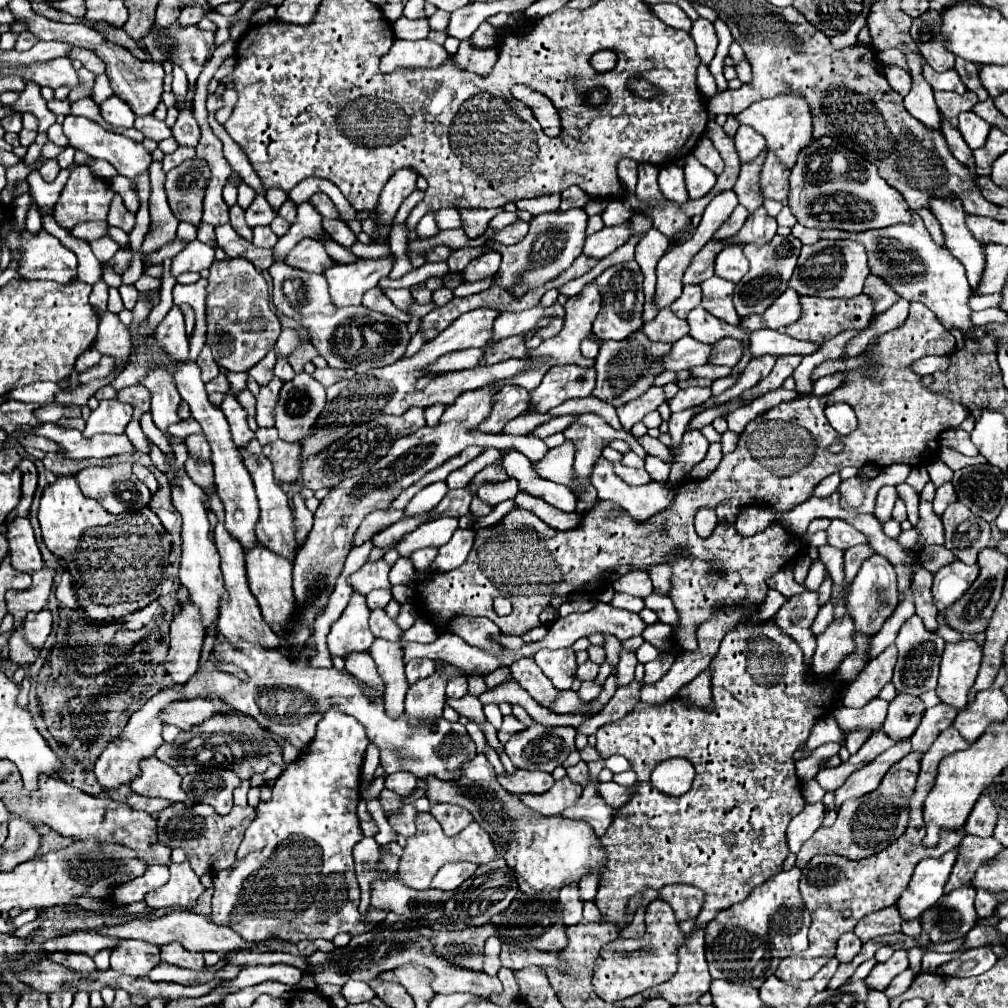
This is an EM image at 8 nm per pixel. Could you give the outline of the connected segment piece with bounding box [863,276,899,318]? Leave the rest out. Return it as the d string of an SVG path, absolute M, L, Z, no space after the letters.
M877 276L867 278L863 294L867 294L873 300L873 306L875 306L873 318L883 314L887 308L891 308L899 300L899 296L893 290L889 290L889 286L885 286L885 282L881 282L881 278Z

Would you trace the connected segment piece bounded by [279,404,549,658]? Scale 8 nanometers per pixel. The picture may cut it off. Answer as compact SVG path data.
M455 404L447 406L439 424L429 428L423 426L421 430L399 438L383 456L379 462L375 462L365 474L357 478L347 478L339 486L331 488L329 494L321 500L319 510L315 512L315 524L313 530L309 532L307 540L301 544L297 558L293 560L293 590L295 590L295 600L297 600L297 612L295 612L295 626L289 628L287 632L279 634L281 638L281 648L279 652L293 658L303 642L311 636L311 624L315 616L325 608L335 582L343 570L345 558L349 554L351 540L355 530L359 528L361 520L373 512L373 510L385 510L405 488L415 484L419 478L423 478L427 472L433 468L441 466L455 454L463 452L467 446L493 447L498 450L515 449L523 452L531 462L539 462L543 454L549 452L549 448L543 444L543 440L535 436L514 436L506 434L481 434L475 428L471 428L471 422L465 422L467 416L459 414L459 420L455 422Z

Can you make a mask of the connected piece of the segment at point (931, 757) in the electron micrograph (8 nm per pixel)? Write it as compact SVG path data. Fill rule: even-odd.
M949 726L945 732L939 734L939 738L929 748L929 752L923 754L915 794L909 800L909 826L907 826L905 834L897 842L893 842L893 846L889 846L881 854L875 854L873 858L865 858L861 862L849 862L847 858L841 858L837 854L825 854L825 856L815 856L807 864L807 868L803 870L803 878L801 878L801 896L803 896L805 906L811 912L811 920L813 920L811 928L809 928L809 948L801 956L785 958L779 964L779 968L775 972L775 976L779 980L793 984L793 982L809 980L811 976L815 976L835 956L835 946L837 946L837 940L841 934L853 932L855 924L863 916L883 910L887 906L893 906L897 902L897 898L901 896L901 890L905 890L905 886L909 884L909 878L913 876L917 862L921 862L923 858L941 858L945 852L959 846L959 842L963 838L961 830L943 830L939 846L935 846L935 848L923 846L923 838L925 838L923 802L935 784L937 764L945 756L965 750L967 746L969 744L957 734L957 730L953 730Z

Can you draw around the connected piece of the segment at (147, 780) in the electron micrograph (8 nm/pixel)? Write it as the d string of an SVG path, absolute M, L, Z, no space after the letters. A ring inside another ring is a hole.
M149 756L139 764L139 768L141 776L135 778L135 782L131 784L131 790L135 794L191 804L187 794L181 790L181 776L171 766L157 760L155 756Z

